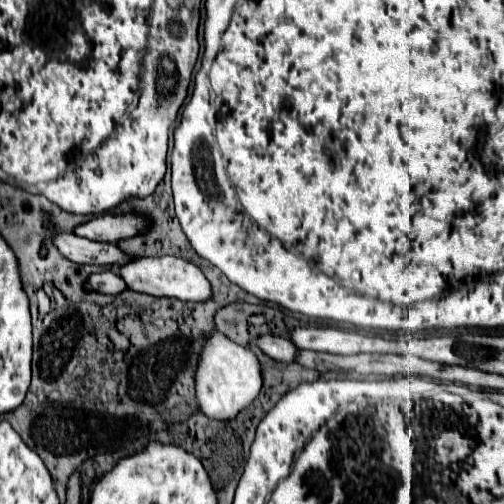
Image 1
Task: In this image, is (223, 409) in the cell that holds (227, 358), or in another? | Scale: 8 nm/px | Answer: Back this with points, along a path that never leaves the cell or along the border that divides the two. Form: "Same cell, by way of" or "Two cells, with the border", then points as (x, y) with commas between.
Same cell, by way of (232, 385)

